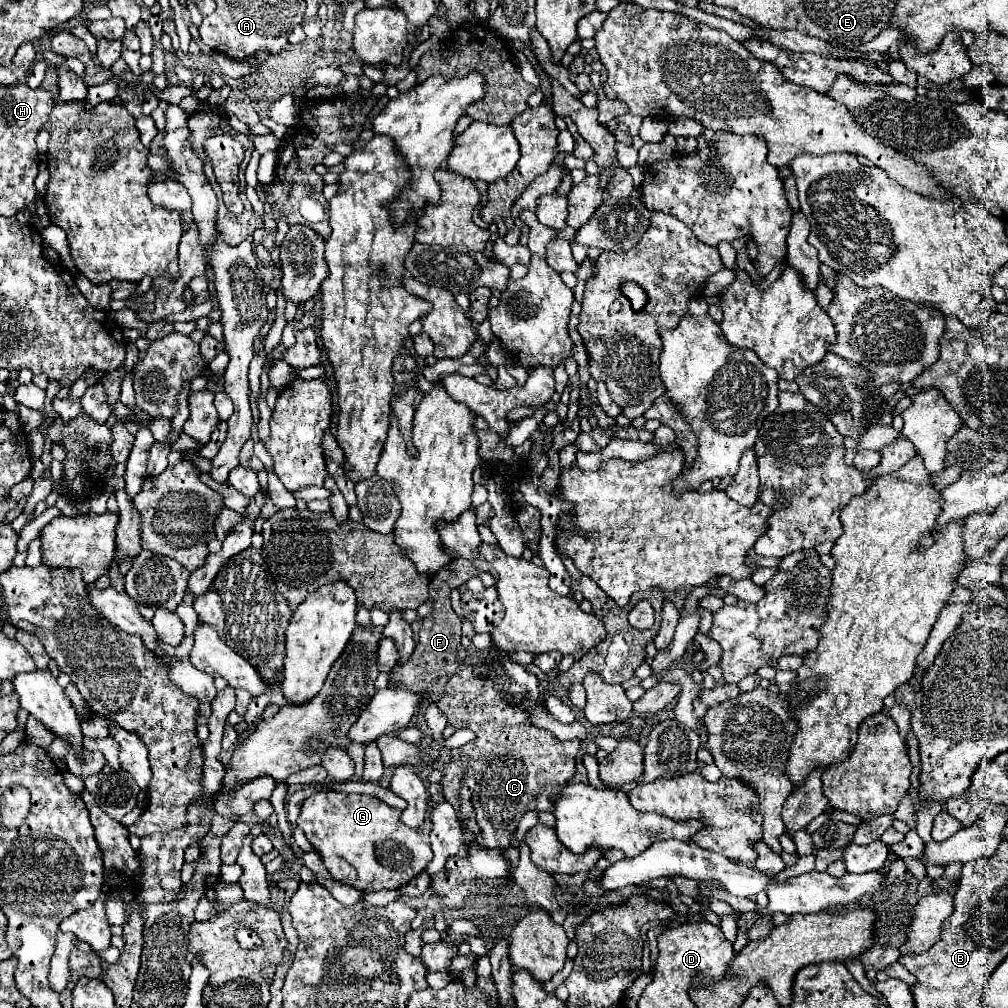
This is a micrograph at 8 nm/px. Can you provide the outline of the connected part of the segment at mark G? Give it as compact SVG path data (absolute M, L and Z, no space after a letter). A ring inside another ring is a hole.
M315 792L303 802L297 826L321 854L325 868L335 880L361 892L397 890L421 874L433 858L429 846L429 818L425 818L427 822L421 830L409 830L399 814L401 810L387 806L375 796ZM335 858L343 858L345 862L335 862Z

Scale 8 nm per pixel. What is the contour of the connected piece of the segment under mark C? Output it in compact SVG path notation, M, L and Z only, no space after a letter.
M467 664L447 682L437 706L453 728L469 728L475 732L471 748L453 748L451 760L443 768L441 784L445 800L457 808L461 770L465 766L473 768L477 788L471 800L481 828L481 846L507 850L511 846L511 834L523 814L553 810L553 794L575 776L575 758L581 752L581 740L563 742L547 730L533 728L521 708L503 700L493 688L491 678L475 678L473 666Z

